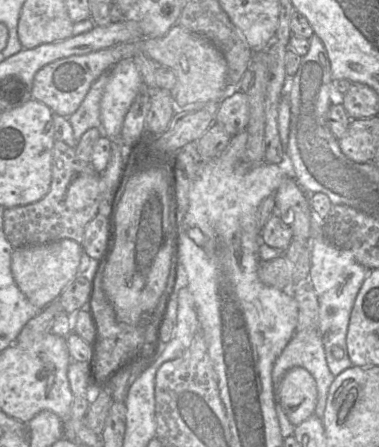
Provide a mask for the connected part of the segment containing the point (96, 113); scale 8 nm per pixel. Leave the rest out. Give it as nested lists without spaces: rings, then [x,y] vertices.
[[[109,71],[101,74],[92,84],[79,108],[68,117],[76,141],[91,128],[101,130],[100,101],[108,79]]]

